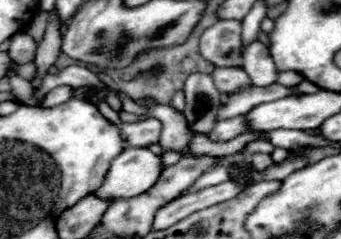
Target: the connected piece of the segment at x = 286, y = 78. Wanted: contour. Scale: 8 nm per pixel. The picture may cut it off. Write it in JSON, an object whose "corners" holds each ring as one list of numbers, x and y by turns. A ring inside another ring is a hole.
{"corners":[[280,72,280,76,278,76,278,84,284,84,284,86,296,86,296,84,300,84,304,80,304,76,300,74,300,72]]}

